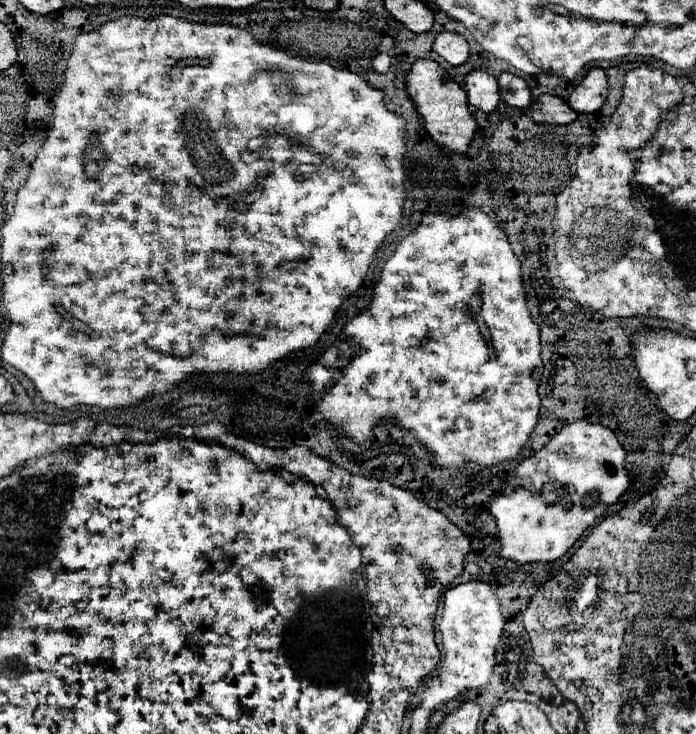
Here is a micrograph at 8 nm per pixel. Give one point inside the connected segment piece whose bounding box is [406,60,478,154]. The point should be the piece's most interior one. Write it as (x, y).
(447, 117)

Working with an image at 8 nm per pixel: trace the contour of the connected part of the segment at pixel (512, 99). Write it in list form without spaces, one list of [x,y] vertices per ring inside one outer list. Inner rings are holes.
[[[504,72],[498,78],[498,84],[500,84],[500,96],[508,106],[516,106],[516,108],[530,106],[530,102],[532,102],[530,88],[520,76]]]

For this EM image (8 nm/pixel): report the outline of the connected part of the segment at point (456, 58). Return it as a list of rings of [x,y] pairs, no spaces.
[[[440,32],[434,40],[434,50],[452,66],[460,66],[468,58],[468,42],[454,32]]]

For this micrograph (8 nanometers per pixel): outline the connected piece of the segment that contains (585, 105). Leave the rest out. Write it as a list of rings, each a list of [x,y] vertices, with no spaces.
[[[592,68],[584,76],[584,80],[572,90],[568,104],[580,114],[592,114],[598,112],[608,96],[606,88],[606,74],[602,68]]]

